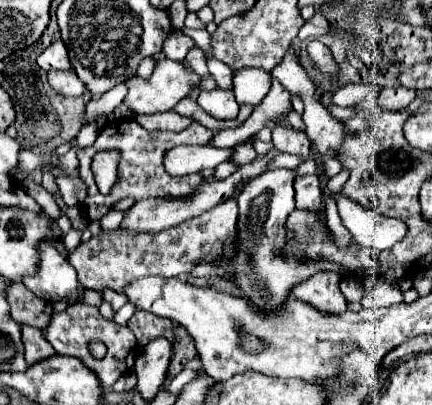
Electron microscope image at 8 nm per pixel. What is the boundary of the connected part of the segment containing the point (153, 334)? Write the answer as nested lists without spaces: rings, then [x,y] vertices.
[[[136,311],[130,321],[128,321],[130,331],[136,335],[140,345],[146,345],[148,341],[164,335],[168,339],[174,341],[174,333],[172,333],[172,321],[152,315],[150,311]]]

